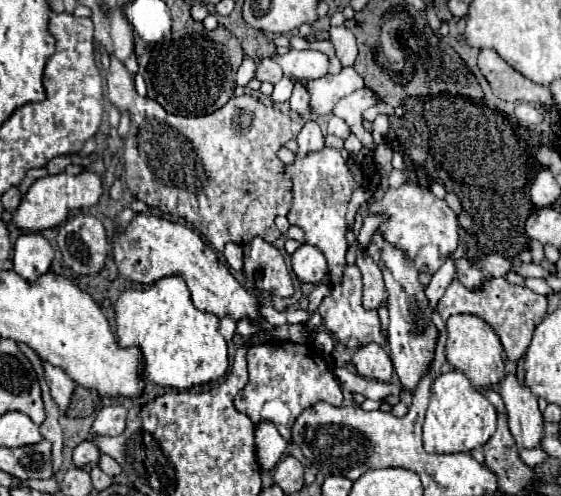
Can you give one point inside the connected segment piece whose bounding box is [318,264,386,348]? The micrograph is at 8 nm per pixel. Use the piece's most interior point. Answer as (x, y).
(345, 318)

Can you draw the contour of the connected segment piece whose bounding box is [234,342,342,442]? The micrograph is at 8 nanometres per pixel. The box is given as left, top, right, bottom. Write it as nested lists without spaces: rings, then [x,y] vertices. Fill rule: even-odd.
[[[270,342],[262,346],[252,346],[248,350],[248,372],[250,372],[250,380],[234,400],[236,410],[248,414],[254,424],[260,424],[260,412],[264,404],[268,400],[282,400],[290,410],[290,422],[286,426],[278,426],[278,430],[288,442],[290,442],[290,430],[298,414],[302,414],[302,410],[314,406],[314,402],[320,400],[326,400],[332,406],[342,404],[342,390],[338,380],[330,372],[324,356],[318,350],[310,348],[308,344]]]

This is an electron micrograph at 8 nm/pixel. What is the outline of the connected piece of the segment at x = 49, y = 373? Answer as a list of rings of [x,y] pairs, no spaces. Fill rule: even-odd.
[[[42,362],[42,366],[44,366],[44,378],[46,378],[48,386],[50,386],[52,398],[56,400],[58,408],[64,412],[68,408],[68,404],[70,404],[70,398],[72,398],[72,392],[74,392],[76,384],[66,376],[64,370],[60,370],[60,368],[56,368],[56,366],[48,364],[48,362]]]

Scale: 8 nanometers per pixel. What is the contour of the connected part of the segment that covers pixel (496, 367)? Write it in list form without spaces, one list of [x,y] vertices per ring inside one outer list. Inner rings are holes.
[[[458,314],[450,316],[446,322],[448,328],[448,342],[446,342],[446,360],[452,368],[466,374],[474,390],[482,392],[492,386],[496,386],[506,374],[504,374],[504,360],[502,360],[502,344],[496,332],[486,324],[482,318],[472,314]]]

